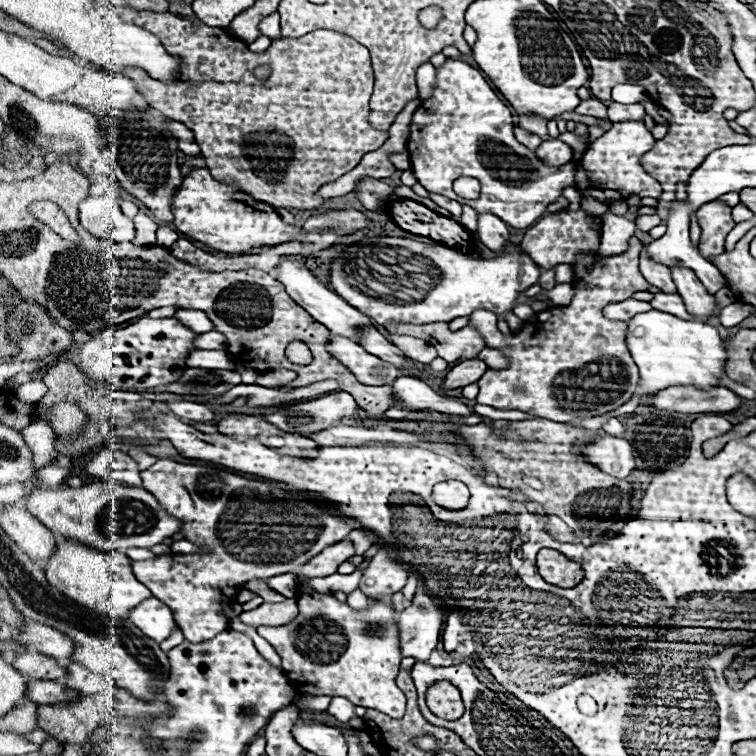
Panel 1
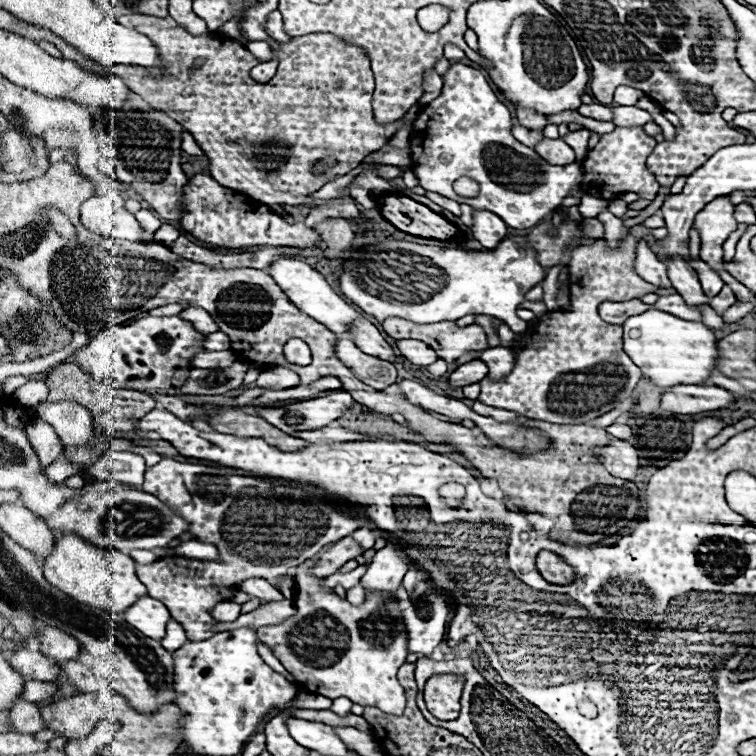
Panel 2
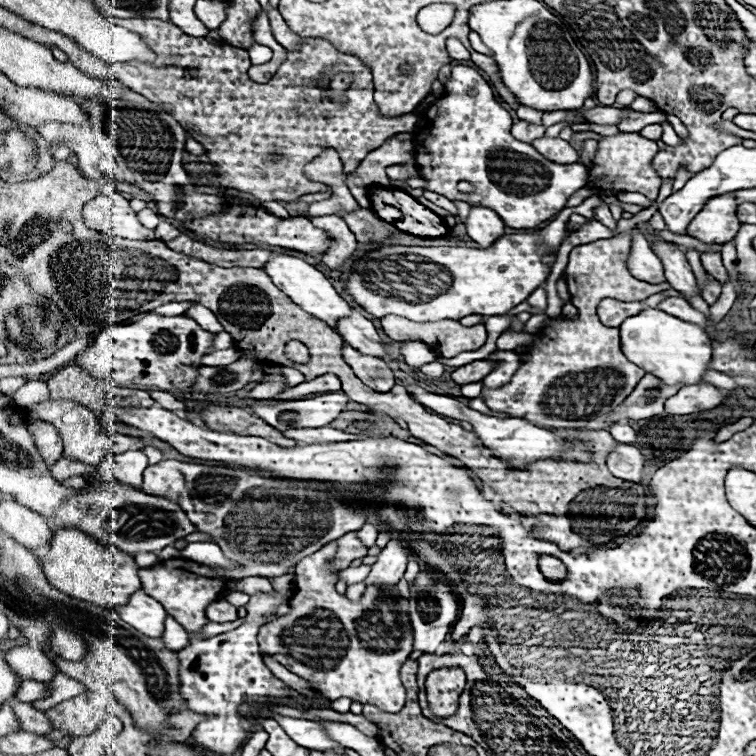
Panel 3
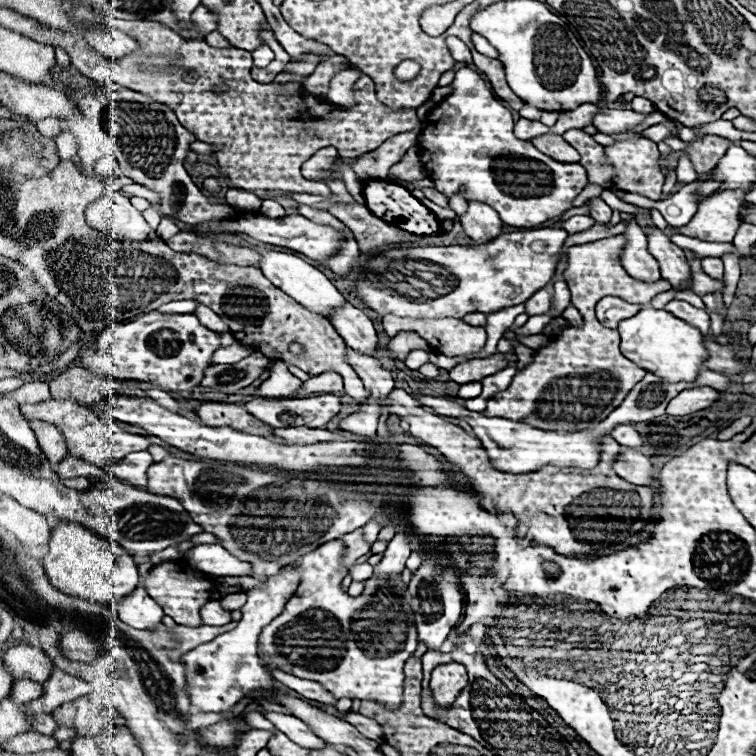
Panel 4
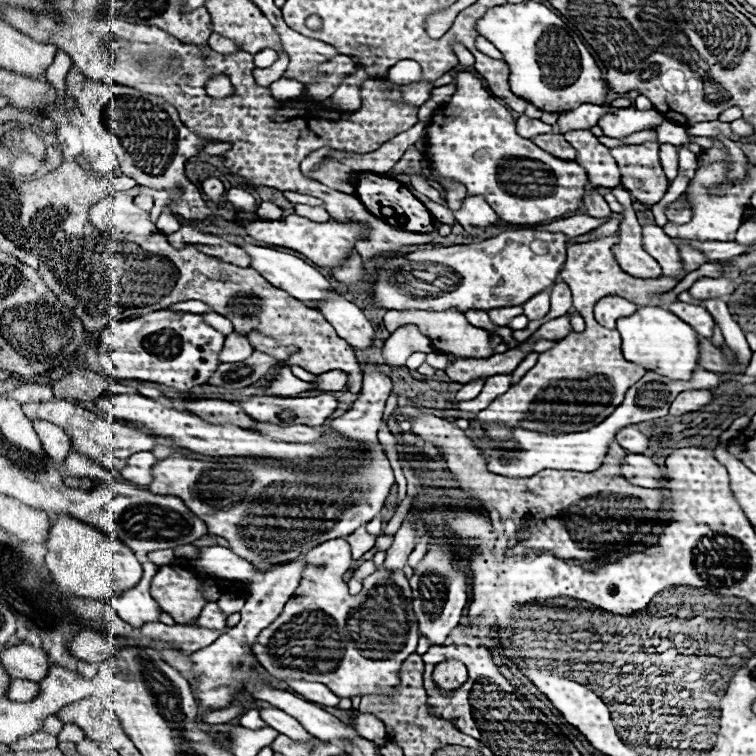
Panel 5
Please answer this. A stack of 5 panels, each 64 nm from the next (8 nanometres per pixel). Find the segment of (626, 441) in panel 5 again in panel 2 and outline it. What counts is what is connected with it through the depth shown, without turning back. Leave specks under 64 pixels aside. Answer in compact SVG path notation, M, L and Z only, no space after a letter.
M614 422L614 424L608 426L608 434L612 434L612 436L618 438L618 440L628 440L628 438L632 436L632 430L630 430L630 426L626 426L626 424Z

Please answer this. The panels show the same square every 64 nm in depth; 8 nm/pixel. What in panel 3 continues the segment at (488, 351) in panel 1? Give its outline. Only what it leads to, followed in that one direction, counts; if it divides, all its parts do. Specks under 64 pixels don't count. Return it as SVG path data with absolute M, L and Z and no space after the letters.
M496 350L488 358L494 362L494 372L482 380L488 388L500 388L502 384L508 384L520 366L520 356L512 350Z

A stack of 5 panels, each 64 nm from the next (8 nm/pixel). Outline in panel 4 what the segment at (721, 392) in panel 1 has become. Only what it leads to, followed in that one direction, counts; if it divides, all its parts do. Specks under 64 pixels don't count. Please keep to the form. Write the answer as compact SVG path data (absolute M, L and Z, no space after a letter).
M708 386L688 388L670 400L666 412L672 416L686 416L692 412L710 408L718 398L720 398L720 392L714 388L708 388Z

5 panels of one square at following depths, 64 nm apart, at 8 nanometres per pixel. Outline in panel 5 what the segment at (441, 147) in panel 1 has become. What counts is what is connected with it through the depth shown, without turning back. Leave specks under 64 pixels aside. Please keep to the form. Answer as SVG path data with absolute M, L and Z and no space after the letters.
M458 72L456 92L450 102L440 106L428 128L426 128L426 160L442 178L456 180L468 188L468 196L484 196L484 200L494 208L500 220L520 226L536 226L546 220L560 218L568 212L580 208L584 186L588 182L586 170L568 160L560 160L540 150L532 140L520 138L514 130L514 118L498 98L494 98L482 84L482 80L472 72Z

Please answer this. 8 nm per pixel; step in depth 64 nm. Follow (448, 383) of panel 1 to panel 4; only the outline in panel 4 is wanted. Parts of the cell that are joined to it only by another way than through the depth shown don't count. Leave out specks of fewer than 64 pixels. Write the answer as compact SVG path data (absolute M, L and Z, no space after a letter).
M514 352L508 354L494 354L490 358L476 358L476 360L468 360L464 364L458 364L456 368L450 370L450 378L458 384L468 384L468 382L480 382L482 378L506 368L510 362L516 362Z

